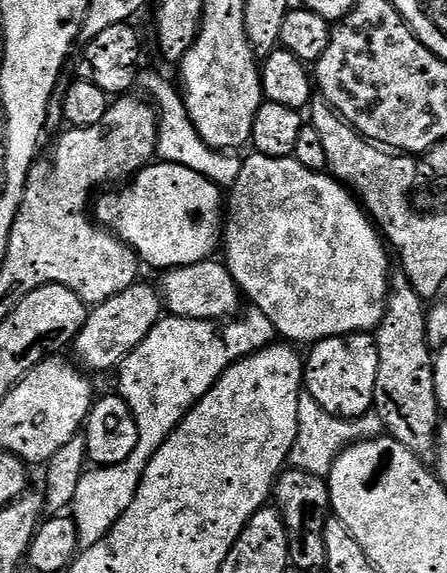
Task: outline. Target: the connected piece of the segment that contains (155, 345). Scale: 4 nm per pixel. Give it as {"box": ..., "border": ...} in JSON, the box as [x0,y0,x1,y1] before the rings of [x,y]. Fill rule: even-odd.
{"box":[70,309,278,548],"border":[[[255,309],[246,311],[231,321],[161,318],[160,322],[154,325],[154,329],[150,329],[150,333],[146,333],[146,341],[142,341],[142,345],[138,345],[122,360],[118,368],[118,374],[120,374],[118,394],[126,401],[136,422],[136,451],[130,453],[130,457],[126,457],[124,463],[109,467],[96,465],[91,468],[93,471],[85,470],[84,476],[78,481],[78,493],[74,493],[70,514],[73,521],[76,522],[81,548],[98,545],[98,541],[102,541],[102,537],[106,537],[106,533],[110,533],[110,529],[118,521],[118,517],[122,517],[122,513],[126,513],[126,509],[130,507],[130,501],[134,501],[134,497],[138,493],[138,485],[142,481],[142,473],[148,462],[154,457],[154,453],[158,453],[158,449],[162,449],[166,437],[170,437],[170,433],[196,406],[197,401],[206,397],[206,393],[210,393],[210,389],[224,376],[226,369],[230,369],[238,361],[258,353],[263,347],[270,347],[277,342],[278,334],[270,318]]]}

